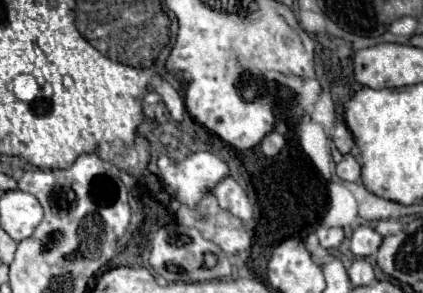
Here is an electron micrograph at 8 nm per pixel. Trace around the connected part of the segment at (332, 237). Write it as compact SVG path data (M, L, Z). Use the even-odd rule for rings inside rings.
M320 225L318 229L316 229L316 233L318 233L318 239L320 239L320 245L324 247L324 249L338 249L338 245L342 243L342 239L344 239L344 231L342 229L328 229L328 227L324 227L324 225Z

